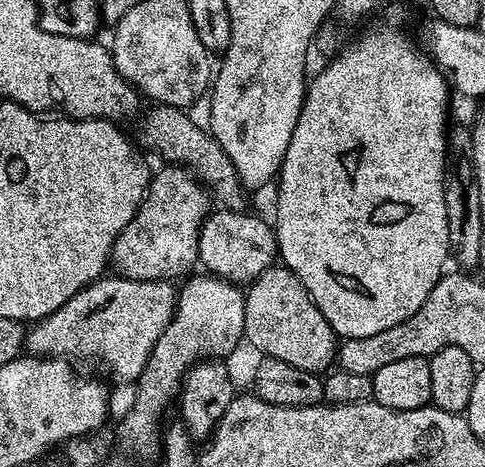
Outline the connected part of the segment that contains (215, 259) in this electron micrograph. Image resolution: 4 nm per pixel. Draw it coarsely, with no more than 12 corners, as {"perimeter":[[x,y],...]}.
{"perimeter":[[218,208],[199,232],[197,261],[249,284],[279,257],[267,219]]}

